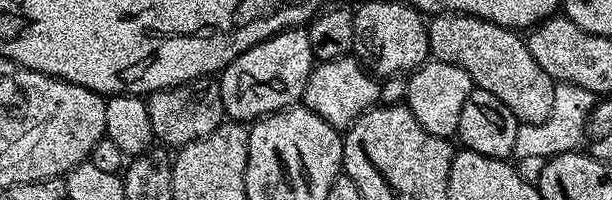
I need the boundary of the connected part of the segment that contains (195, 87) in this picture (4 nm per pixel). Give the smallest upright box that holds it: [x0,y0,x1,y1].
[145,76,227,147]

